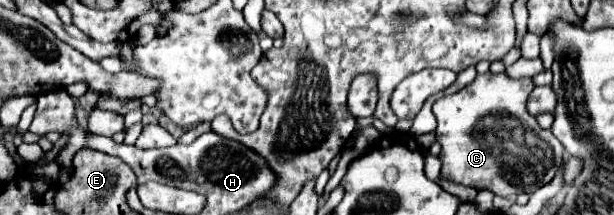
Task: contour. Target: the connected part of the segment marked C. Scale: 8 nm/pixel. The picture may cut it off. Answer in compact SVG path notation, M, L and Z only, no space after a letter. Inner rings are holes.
M504 71L502 73L482 73L478 75L468 87L460 89L458 93L454 95L446 95L442 99L438 99L434 103L434 115L438 119L438 127L436 127L436 141L442 145L442 153L440 153L440 161L442 161L442 175L446 179L452 179L456 183L462 183L462 185L468 185L468 187L474 187L474 189L488 189L492 191L494 195L500 195L500 197L516 197L520 193L532 193L536 191L538 187L550 183L556 175L556 171L560 169L562 165L562 153L564 153L564 147L560 145L560 141L550 133L550 131L544 131L540 129L540 125L536 123L536 117L528 113L526 109L526 103L528 103L528 97L534 89L534 81L532 79L512 79L508 77ZM514 125L520 125L522 129L526 129L530 135L534 135L536 139L542 139L544 143L548 143L552 149L554 149L554 159L546 159L546 153L542 153L542 145L532 145L528 147L528 139L524 137L524 149L530 153L512 153L516 149L516 141L514 135L510 133L514 129Z

